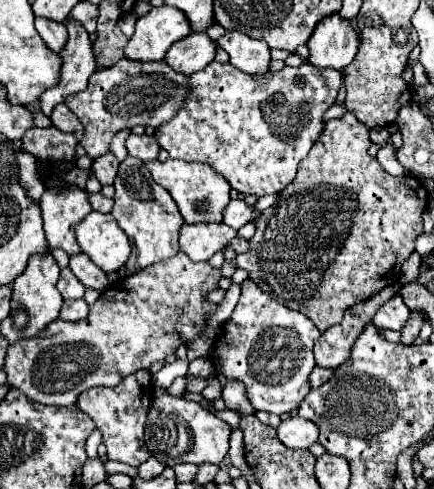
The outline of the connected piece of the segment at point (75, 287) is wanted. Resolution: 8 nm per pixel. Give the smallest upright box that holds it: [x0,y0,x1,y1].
[56,267,84,299]

